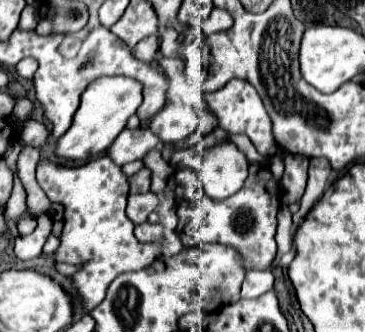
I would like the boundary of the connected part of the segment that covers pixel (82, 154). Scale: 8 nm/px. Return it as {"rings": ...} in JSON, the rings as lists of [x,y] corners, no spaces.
{"rings":[[[100,77],[84,93],[78,111],[74,113],[70,129],[56,139],[54,155],[70,161],[88,161],[104,153],[118,133],[126,127],[128,117],[132,117],[142,103],[142,85],[130,77]]]}

